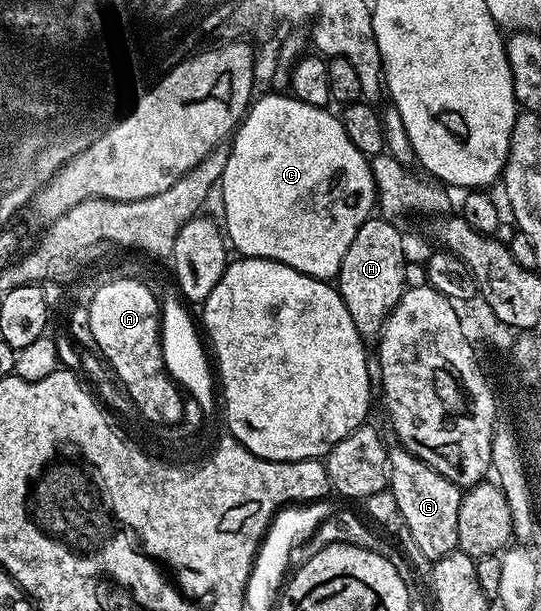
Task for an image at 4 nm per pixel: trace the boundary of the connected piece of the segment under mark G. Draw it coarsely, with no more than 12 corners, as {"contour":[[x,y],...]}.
{"contour":[[400,444],[389,485],[428,560],[457,549],[462,487]]}

